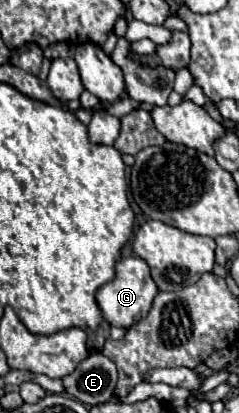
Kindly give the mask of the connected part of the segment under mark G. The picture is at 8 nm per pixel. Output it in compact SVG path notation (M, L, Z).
M131 255L131 257L117 261L115 271L117 271L115 279L105 283L103 287L99 287L97 303L99 303L99 309L103 311L103 317L111 325L127 329L127 327L135 325L137 321L141 321L149 313L153 297L159 293L159 289L149 273L149 265L145 261L141 261L141 257L137 257L137 255Z

